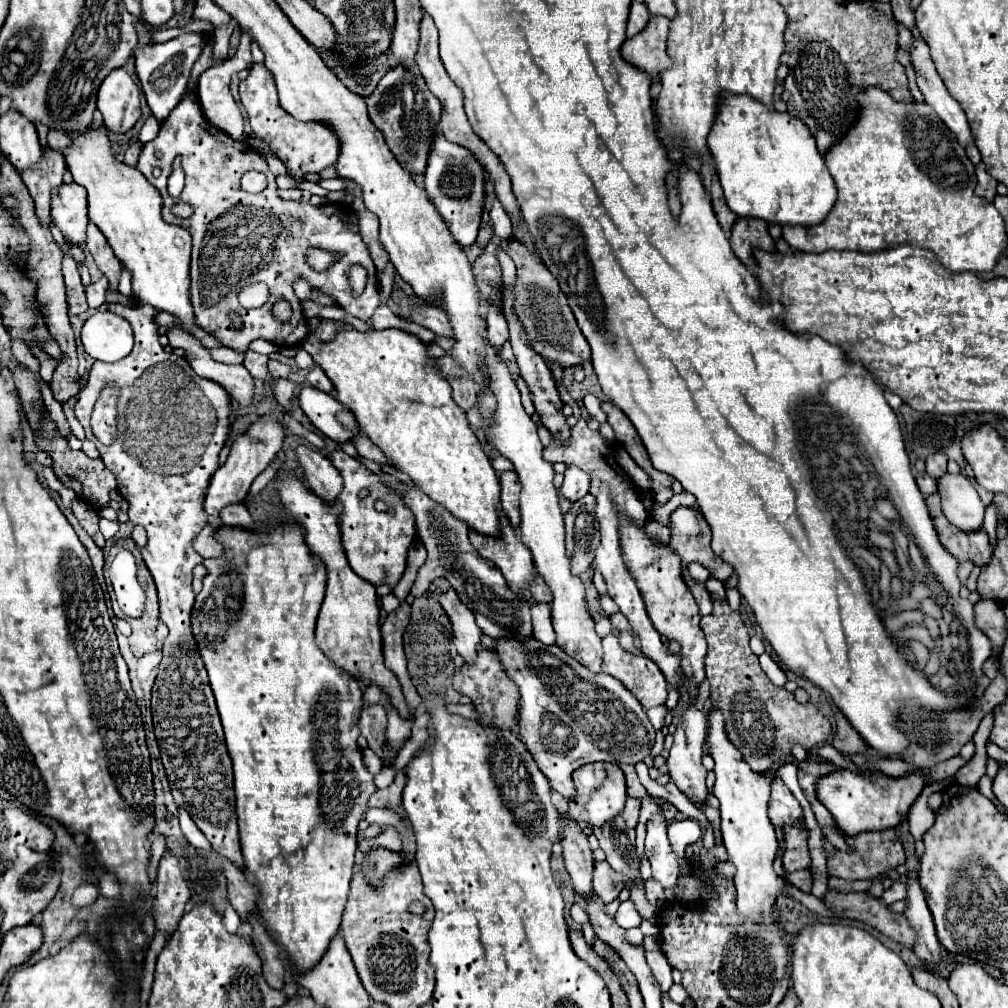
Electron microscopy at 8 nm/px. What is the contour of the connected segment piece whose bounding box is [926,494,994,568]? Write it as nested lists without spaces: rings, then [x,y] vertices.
[[[930,494],[926,496],[926,506],[930,510],[932,522],[936,526],[938,532],[938,540],[940,544],[950,550],[950,554],[958,560],[958,562],[974,562],[974,566],[984,568],[990,558],[992,558],[992,546],[990,546],[990,538],[986,532],[962,532],[956,526],[952,526],[946,516],[940,510],[940,498],[938,494]]]

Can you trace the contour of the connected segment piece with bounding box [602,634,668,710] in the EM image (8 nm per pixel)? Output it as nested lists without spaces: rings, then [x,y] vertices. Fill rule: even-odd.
[[[614,634],[602,640],[604,644],[604,666],[602,670],[618,678],[648,710],[666,704],[668,684],[660,668],[646,656],[634,656],[624,652]]]

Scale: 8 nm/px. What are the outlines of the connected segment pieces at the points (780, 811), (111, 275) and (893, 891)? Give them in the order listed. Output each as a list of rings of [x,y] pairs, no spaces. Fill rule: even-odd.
[[[776,778],[772,782],[772,796],[770,796],[770,804],[768,804],[768,816],[772,820],[774,826],[786,826],[786,824],[794,824],[800,822],[802,818],[802,808],[798,804],[798,800],[792,796],[792,792],[786,788],[786,784]]]
[[[88,224],[88,238],[86,238],[88,250],[94,256],[94,262],[98,264],[98,268],[102,270],[102,274],[108,278],[109,288],[116,290],[120,277],[120,260],[114,256],[110,244],[106,242],[106,236],[98,230],[96,224]]]
[[[894,882],[888,890],[884,890],[884,894],[882,894],[882,902],[884,904],[892,904],[892,902],[896,902],[896,900],[904,900],[906,898],[906,884],[902,884],[902,882]]]

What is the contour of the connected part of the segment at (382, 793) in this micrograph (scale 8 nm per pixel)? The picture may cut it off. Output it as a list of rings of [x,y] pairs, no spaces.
[[[398,772],[396,780],[384,788],[384,790],[376,790],[374,796],[370,798],[368,806],[372,808],[390,808],[390,810],[400,810],[402,806],[402,790],[404,790],[404,784],[406,784],[406,776],[402,772]]]

